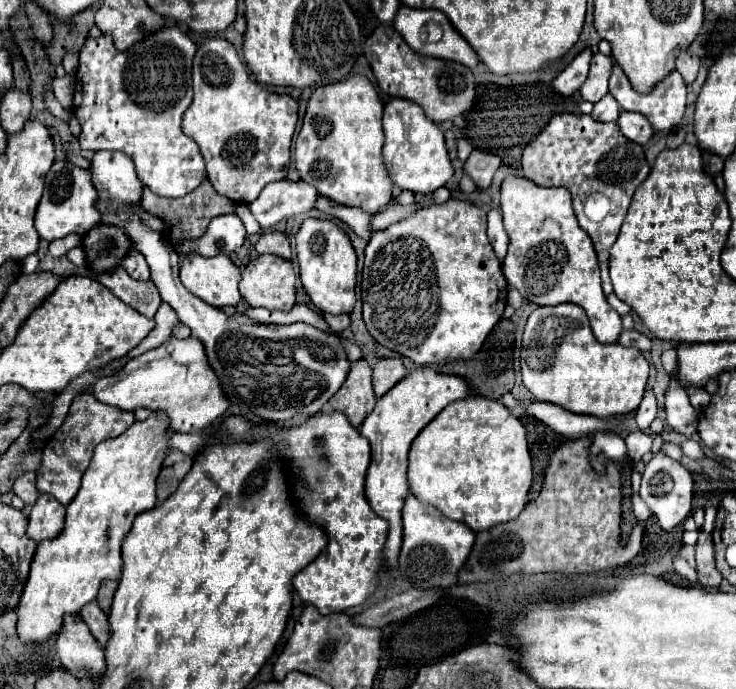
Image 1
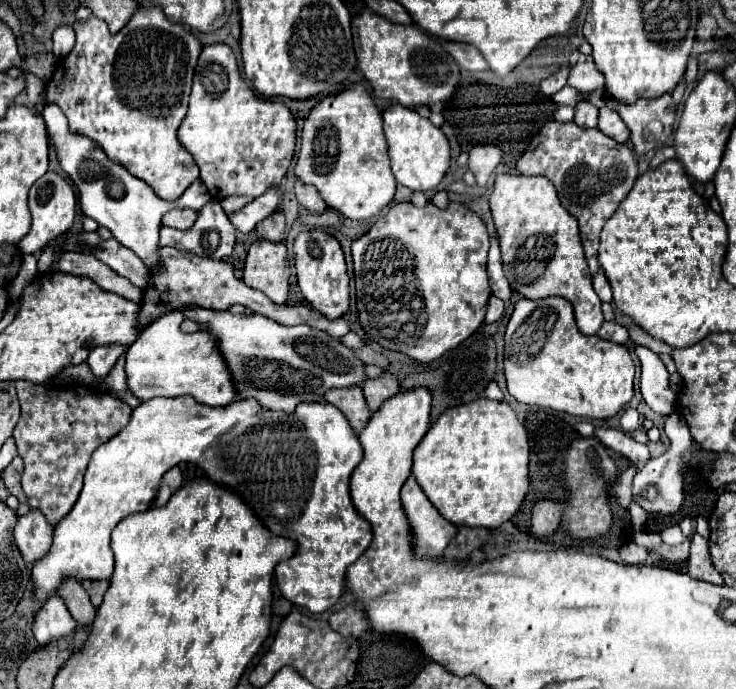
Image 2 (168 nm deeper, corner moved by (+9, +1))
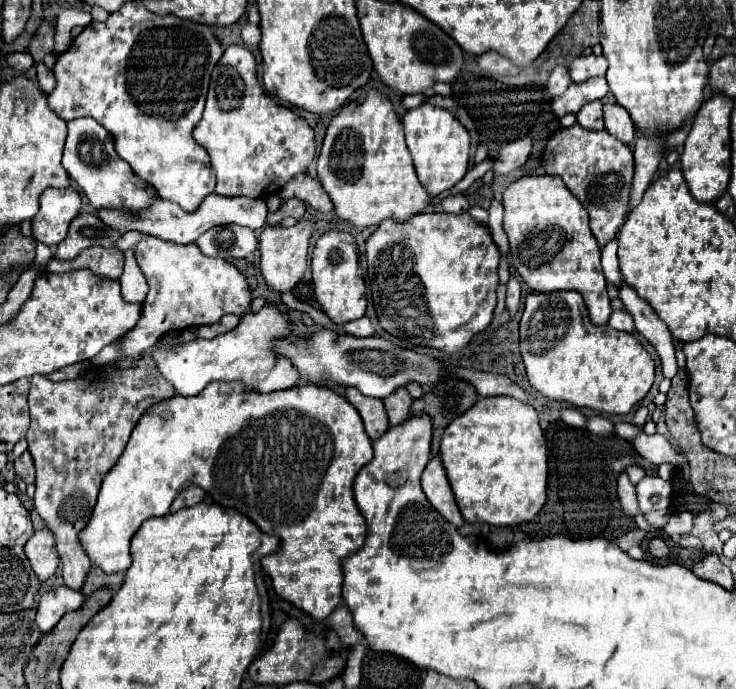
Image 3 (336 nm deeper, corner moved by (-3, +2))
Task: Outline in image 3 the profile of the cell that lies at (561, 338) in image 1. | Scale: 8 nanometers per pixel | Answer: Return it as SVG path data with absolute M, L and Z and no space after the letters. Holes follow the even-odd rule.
M578 291L530 293L520 321L520 355L526 367L528 383L550 401L570 403L578 409L592 409L610 415L626 415L638 401L646 397L654 381L654 361L642 343L630 335L612 329L610 325L596 327L588 319L588 309Z

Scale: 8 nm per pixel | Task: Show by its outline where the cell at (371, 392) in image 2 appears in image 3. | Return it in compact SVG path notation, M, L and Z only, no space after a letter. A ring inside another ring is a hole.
M396 389L396 393L392 393L384 399L384 407L390 417L390 425L398 425L404 419L408 419L410 403L412 403L412 397L406 389Z

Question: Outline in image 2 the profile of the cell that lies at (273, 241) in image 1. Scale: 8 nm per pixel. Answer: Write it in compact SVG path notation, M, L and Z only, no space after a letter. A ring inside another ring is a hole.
M276 210L274 214L270 214L268 218L264 218L256 224L256 236L280 242L282 234L284 234L284 226L286 226L284 214L282 214L282 210Z

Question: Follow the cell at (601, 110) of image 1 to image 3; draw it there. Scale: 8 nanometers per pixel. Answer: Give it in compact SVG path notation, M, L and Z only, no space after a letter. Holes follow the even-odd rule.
M594 101L594 103L588 103L584 105L580 111L578 111L578 123L584 127L584 129L602 129L604 127L604 119L602 119L602 101Z

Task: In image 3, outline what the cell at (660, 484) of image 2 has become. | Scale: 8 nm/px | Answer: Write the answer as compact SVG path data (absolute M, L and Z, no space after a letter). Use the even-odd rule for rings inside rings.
M646 475L638 485L638 503L644 513L654 511L654 509L666 509L672 499L672 483L664 481L662 477Z

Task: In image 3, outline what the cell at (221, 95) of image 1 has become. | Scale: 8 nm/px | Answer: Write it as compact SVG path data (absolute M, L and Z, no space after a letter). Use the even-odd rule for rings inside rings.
M228 45L212 73L206 109L194 127L194 139L208 151L216 173L216 195L268 197L278 193L314 159L314 131L292 109L274 103L258 83L250 49Z

